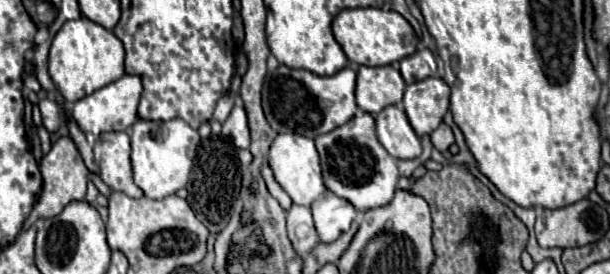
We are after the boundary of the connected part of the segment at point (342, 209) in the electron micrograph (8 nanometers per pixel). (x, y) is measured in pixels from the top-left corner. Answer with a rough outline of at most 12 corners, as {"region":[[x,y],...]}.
{"region":[[343,197],[311,205],[319,241],[335,241],[357,217]]}

